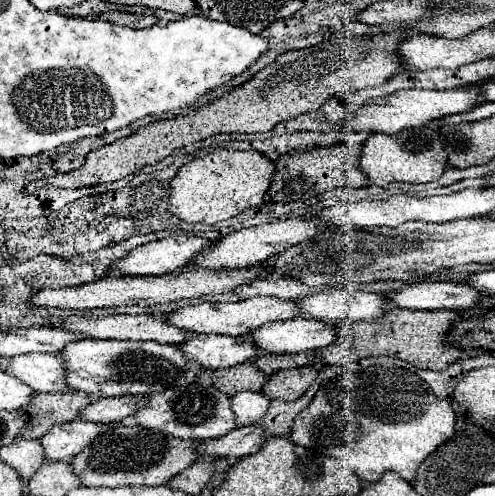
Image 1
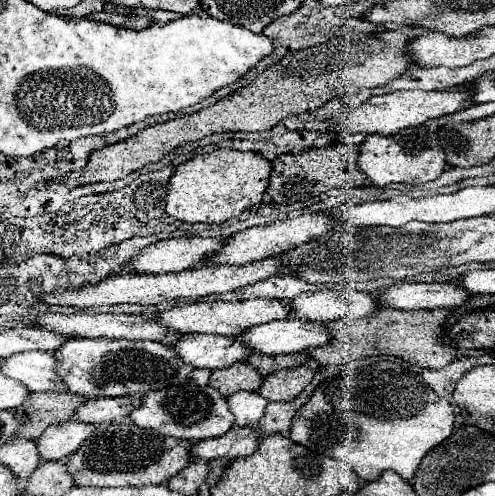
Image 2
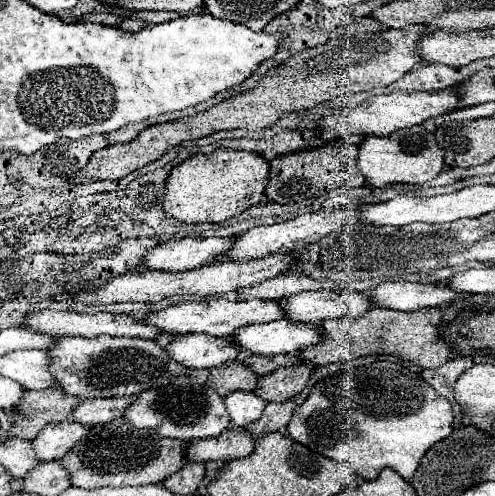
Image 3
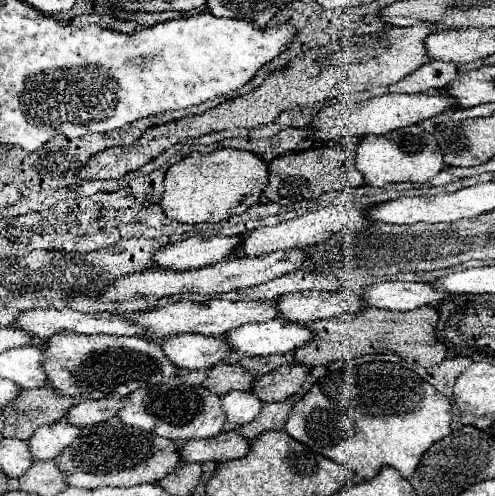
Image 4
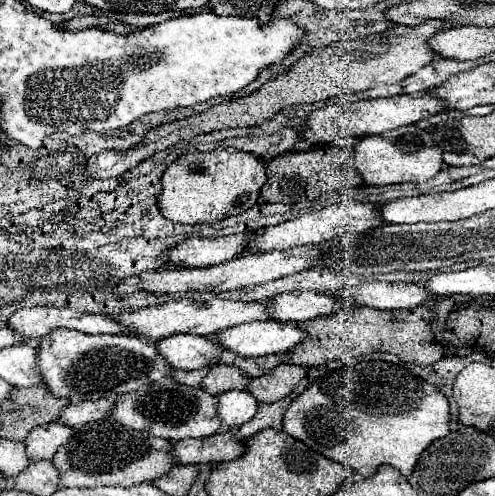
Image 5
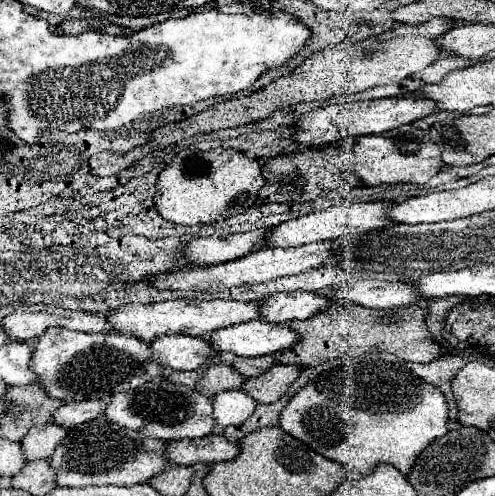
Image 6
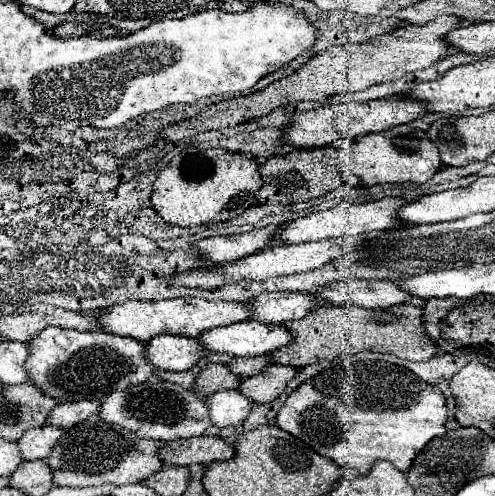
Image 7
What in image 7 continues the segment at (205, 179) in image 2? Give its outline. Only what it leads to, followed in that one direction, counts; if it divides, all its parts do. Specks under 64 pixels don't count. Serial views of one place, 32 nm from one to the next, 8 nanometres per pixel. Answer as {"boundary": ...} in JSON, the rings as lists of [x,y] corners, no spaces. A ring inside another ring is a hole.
{"boundary":[[[186,148],[158,172],[152,184],[152,206],[172,226],[216,224],[240,216],[254,204],[254,192],[262,186],[258,164],[238,152]]]}

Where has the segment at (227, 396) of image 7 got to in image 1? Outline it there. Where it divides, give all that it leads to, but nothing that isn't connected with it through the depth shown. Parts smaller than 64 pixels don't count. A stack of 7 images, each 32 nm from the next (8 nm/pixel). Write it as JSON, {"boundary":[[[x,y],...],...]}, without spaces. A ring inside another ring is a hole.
{"boundary":[[[238,392],[232,398],[232,410],[236,414],[238,426],[250,426],[256,424],[268,410],[270,400],[262,396],[260,392]]]}

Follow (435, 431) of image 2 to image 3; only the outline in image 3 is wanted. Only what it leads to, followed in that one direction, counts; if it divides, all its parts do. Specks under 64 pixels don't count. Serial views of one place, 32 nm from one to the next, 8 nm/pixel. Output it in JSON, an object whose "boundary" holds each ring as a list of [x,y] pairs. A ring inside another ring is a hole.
{"boundary":[[[372,362],[368,366],[320,380],[294,410],[288,434],[314,452],[346,464],[364,480],[376,478],[382,468],[392,468],[410,480],[424,452],[452,432],[452,406],[416,372],[400,364]]]}

